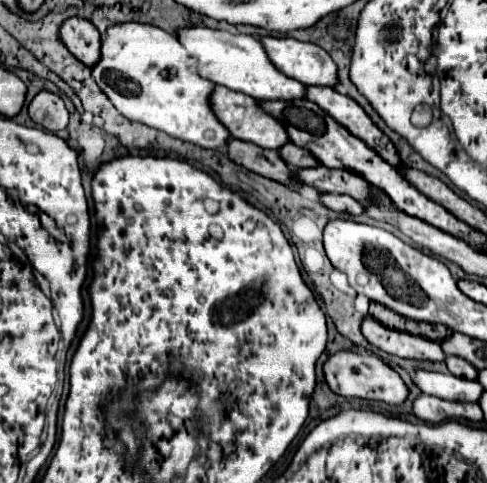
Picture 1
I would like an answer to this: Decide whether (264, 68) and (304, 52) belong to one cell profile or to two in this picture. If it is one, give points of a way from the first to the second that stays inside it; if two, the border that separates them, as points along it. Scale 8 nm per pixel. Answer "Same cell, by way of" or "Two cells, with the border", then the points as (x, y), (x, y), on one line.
Two cells, with the border (261, 39), (272, 63), (284, 75), (297, 79), (306, 86)

